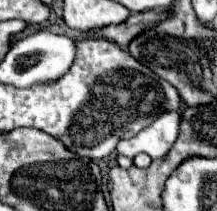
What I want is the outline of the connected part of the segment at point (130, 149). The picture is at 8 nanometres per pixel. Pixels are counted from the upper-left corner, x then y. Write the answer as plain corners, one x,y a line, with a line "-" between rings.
166,112
164,116
156,118
156,124
144,128
144,132
140,132
140,136
120,140
116,146
116,152
128,158
134,158
136,154
144,152
150,158
158,160
170,152
178,134
180,134
180,114

